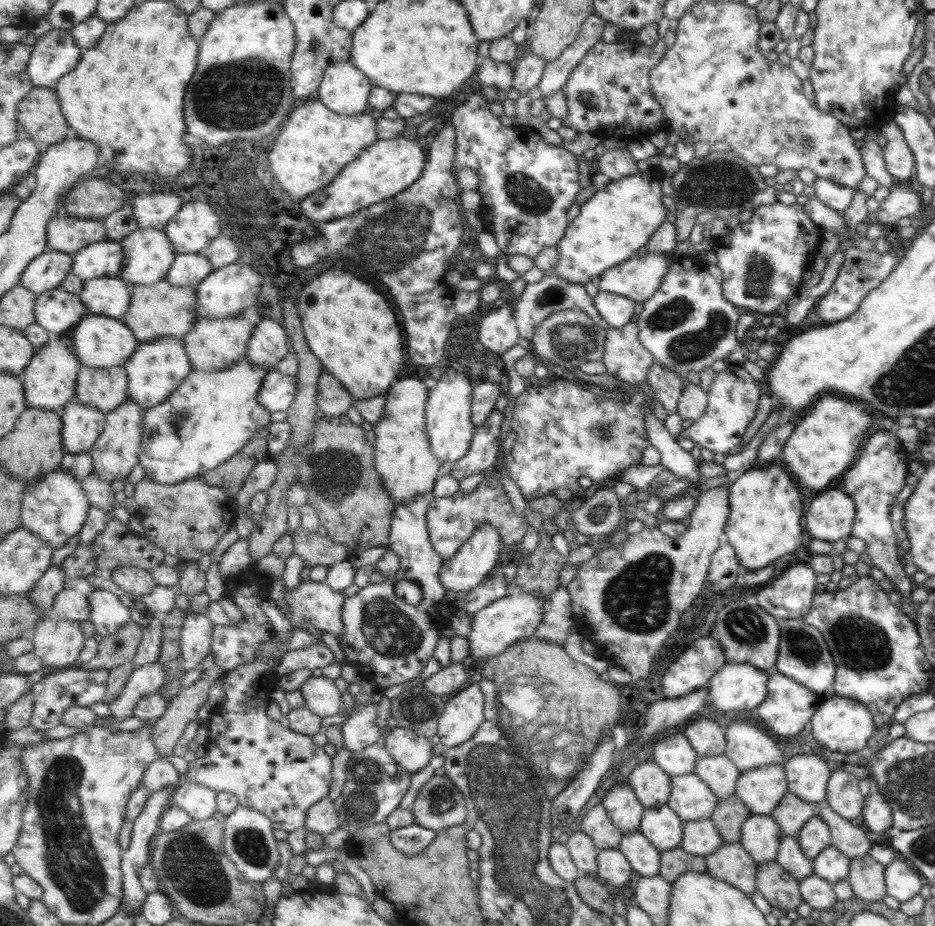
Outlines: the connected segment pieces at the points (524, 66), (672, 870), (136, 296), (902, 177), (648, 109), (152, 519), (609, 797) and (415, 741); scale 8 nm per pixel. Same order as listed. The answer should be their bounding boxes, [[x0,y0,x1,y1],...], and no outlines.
[[514,52,547,96],[660,846,706,885],[122,278,200,344],[878,120,914,183],[561,38,667,167],[133,477,239,561],[601,784,646,834],[385,726,433,774]]

